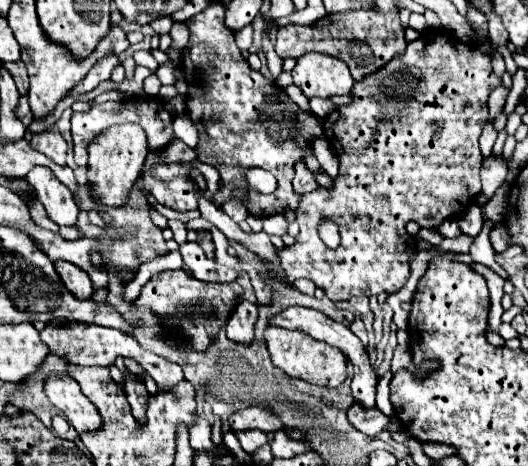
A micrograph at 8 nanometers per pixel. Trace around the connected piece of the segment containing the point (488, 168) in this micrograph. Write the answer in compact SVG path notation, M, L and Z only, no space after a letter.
M490 156L488 160L484 160L482 172L480 172L482 194L484 194L488 200L492 200L492 196L496 194L496 190L504 184L506 176L508 176L508 166L504 164L502 158Z

